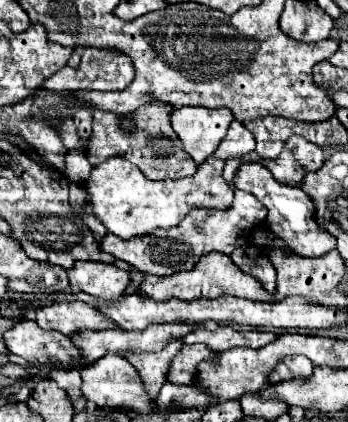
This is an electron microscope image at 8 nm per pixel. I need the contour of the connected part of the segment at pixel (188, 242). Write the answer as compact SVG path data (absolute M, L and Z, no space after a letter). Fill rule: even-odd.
M236 190L234 204L228 210L208 210L208 208L196 208L192 210L176 228L168 230L154 230L148 236L142 238L132 238L132 240L120 240L114 234L108 234L100 246L104 252L112 254L118 260L128 262L136 270L144 274L154 274L154 276L170 276L172 270L176 272L178 268L184 268L186 264L196 264L196 260L204 254L210 252L222 252L230 254L234 248L242 246L244 240L248 244L250 240L250 230L254 226L260 226L266 220L268 210L264 204L260 204L250 192Z

